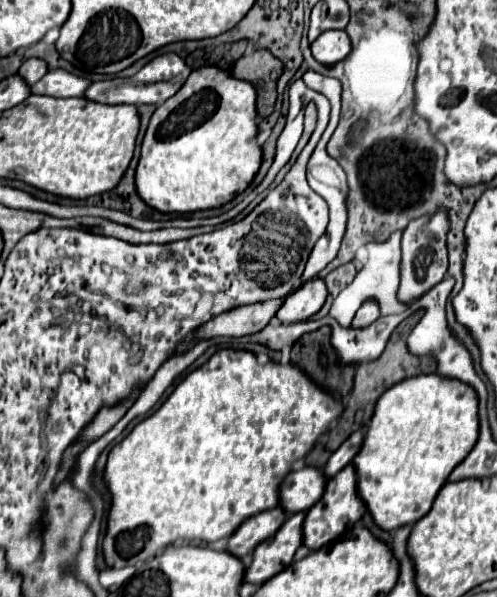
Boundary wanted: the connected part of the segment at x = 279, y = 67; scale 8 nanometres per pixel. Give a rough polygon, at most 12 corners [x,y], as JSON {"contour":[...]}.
{"contour":[[269,50],[235,62],[233,78],[257,90],[257,114],[269,116],[283,64]]}

